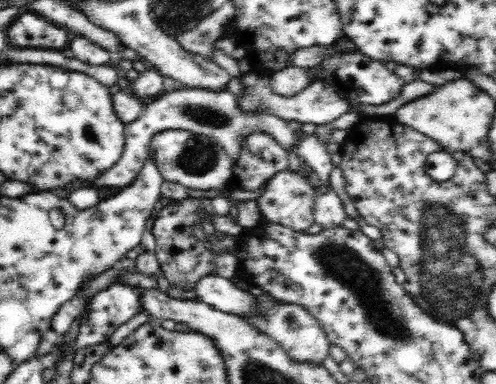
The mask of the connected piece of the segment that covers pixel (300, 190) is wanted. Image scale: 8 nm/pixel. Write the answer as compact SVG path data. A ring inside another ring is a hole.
M286 169L271 176L266 183L264 192L255 200L263 219L275 222L292 230L306 231L314 224L314 187L308 183L304 173Z

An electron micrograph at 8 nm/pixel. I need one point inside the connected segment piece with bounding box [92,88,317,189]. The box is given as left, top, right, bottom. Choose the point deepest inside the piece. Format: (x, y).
(216, 114)

